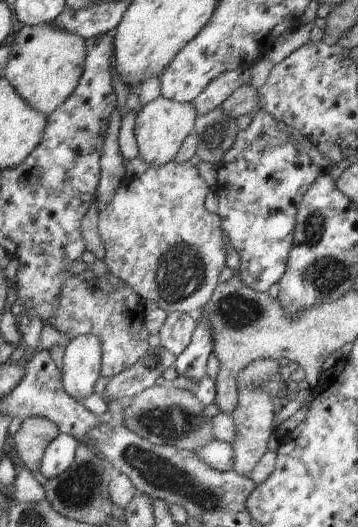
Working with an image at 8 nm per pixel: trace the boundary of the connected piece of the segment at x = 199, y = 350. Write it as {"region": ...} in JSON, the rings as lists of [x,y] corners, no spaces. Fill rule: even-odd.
{"region":[[[200,316],[197,327],[191,336],[191,343],[176,357],[173,364],[180,377],[200,382],[206,374],[206,361],[213,352],[213,340],[209,322]]]}

